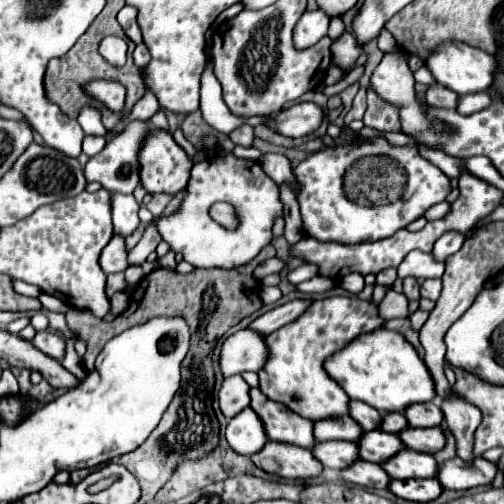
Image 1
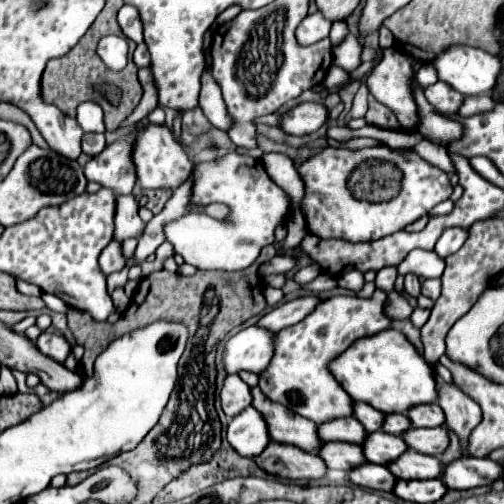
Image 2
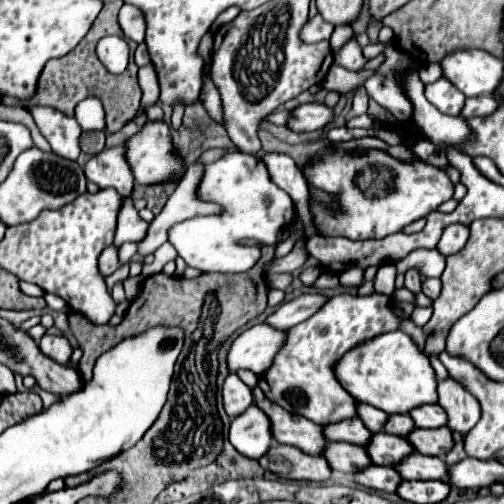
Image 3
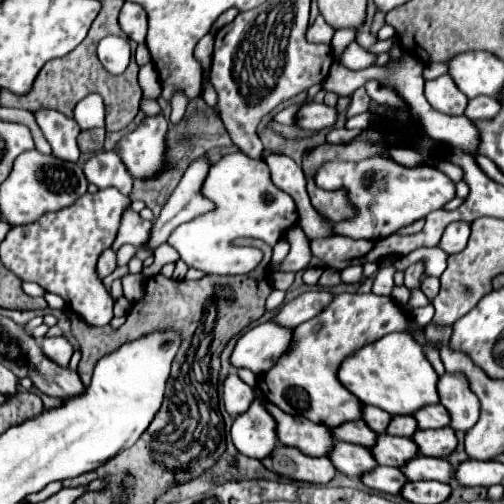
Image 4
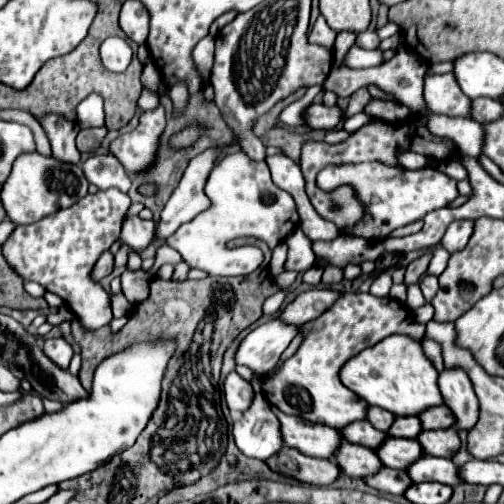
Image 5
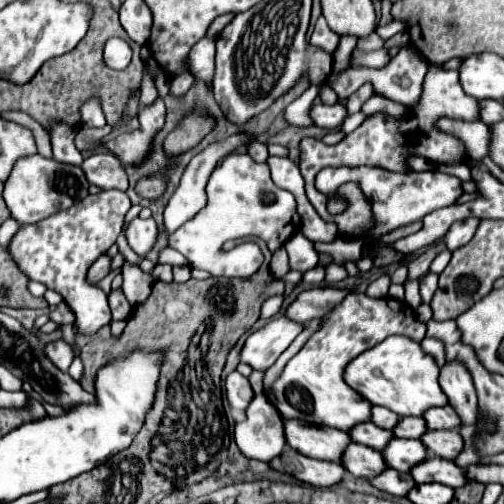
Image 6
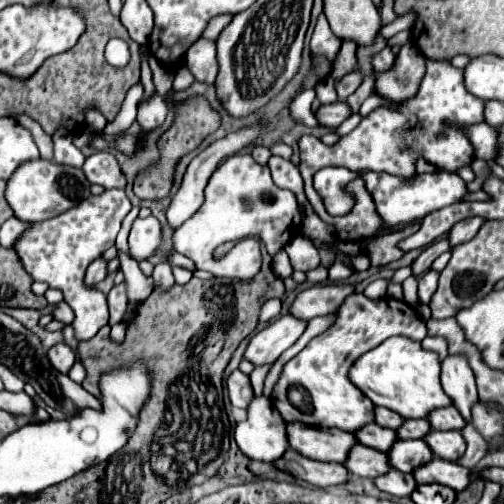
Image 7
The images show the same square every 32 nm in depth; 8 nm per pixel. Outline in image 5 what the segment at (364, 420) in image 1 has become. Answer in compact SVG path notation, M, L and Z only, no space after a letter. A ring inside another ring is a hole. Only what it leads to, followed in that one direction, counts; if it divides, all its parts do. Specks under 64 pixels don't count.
M370 406L368 408L368 418L366 418L374 428L378 430L384 430L388 432L388 428L392 426L392 420L396 420L396 416L384 408L376 408L376 406Z

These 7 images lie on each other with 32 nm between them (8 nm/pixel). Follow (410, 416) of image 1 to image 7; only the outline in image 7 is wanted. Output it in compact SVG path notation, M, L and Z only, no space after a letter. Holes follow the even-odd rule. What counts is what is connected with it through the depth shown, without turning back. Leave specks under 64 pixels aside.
M450 406L450 408L438 408L438 410L430 412L428 422L430 422L432 430L462 430L468 424L460 416L460 412L456 412L454 406Z

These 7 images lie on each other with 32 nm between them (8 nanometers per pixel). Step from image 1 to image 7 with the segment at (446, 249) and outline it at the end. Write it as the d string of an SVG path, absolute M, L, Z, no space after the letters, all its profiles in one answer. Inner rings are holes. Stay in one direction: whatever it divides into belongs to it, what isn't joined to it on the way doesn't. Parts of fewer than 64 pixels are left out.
M472 216L472 218L466 218L466 220L458 222L458 224L454 224L452 230L448 232L450 244L456 246L456 244L462 244L462 242L472 240L484 222L486 222L486 220L484 220L482 216Z

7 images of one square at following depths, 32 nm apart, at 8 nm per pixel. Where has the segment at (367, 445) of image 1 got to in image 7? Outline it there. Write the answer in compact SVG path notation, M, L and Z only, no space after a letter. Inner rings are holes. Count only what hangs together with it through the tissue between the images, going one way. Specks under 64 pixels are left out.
M396 440L388 452L388 462L400 472L414 472L434 458L430 452L424 440Z

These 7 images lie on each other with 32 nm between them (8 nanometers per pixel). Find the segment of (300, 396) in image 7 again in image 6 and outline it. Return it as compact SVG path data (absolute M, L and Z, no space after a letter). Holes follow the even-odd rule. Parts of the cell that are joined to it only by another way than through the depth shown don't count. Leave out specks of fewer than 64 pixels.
M350 292L330 314L324 316L324 326L316 332L304 348L284 366L280 378L272 384L268 400L276 406L282 418L296 418L316 426L330 426L338 430L352 430L356 424L370 422L372 404L364 400L344 380L346 366L364 350L374 348L392 334L408 336L422 342L426 336L426 324L418 322L414 310L390 296L370 298L360 292Z

